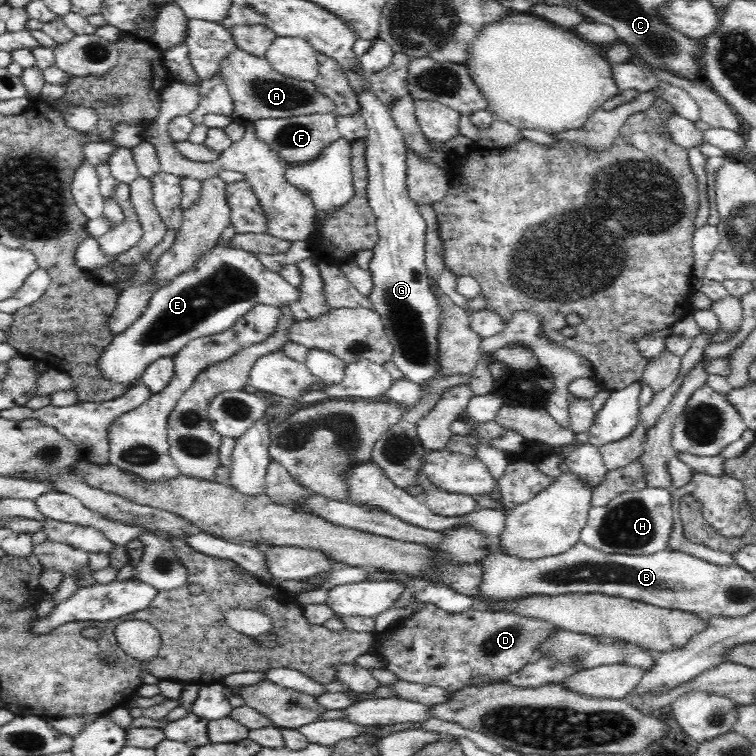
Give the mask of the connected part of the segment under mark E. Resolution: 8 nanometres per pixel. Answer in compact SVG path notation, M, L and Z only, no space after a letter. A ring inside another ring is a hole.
M222 231L220 237L224 237L222 244L198 258L192 270L154 292L148 308L126 330L112 337L97 363L102 376L128 386L156 360L173 358L191 340L228 330L257 304L280 308L298 302L298 288L280 273L268 270L254 252L232 248L230 232Z

